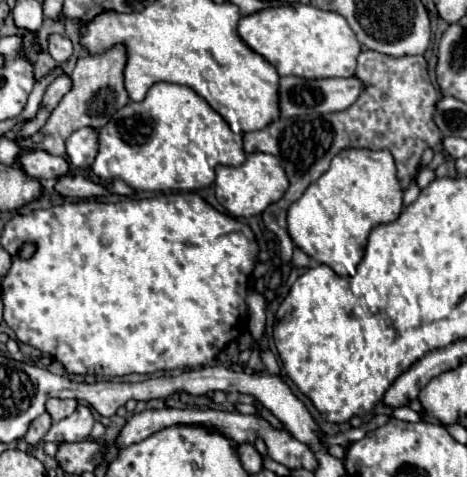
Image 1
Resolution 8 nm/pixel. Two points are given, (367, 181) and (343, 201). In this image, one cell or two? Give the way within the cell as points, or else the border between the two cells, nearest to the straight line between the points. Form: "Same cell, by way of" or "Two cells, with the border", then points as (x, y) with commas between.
Same cell, by way of (363, 200)

